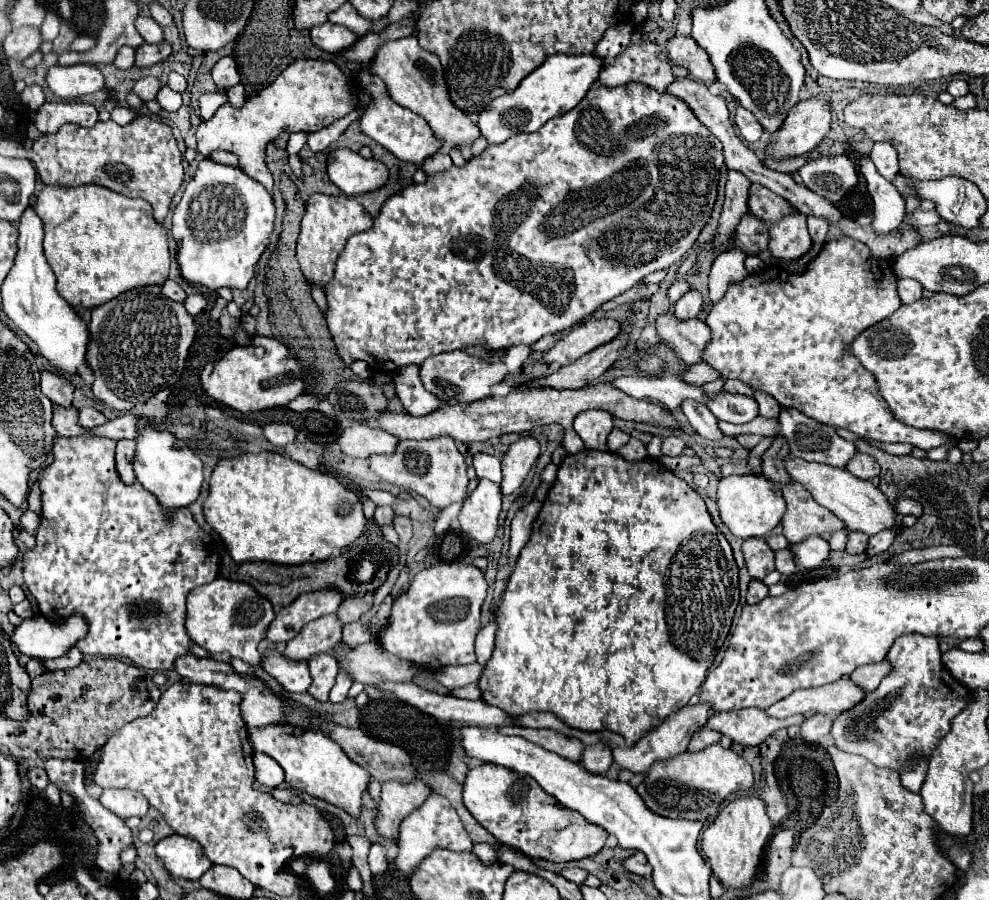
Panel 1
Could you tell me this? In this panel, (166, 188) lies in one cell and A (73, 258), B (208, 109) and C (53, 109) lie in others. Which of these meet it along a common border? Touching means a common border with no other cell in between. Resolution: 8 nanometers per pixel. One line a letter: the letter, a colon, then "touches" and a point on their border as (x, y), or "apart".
A: touches (115, 191)
B: apart
C: touches (71, 123)

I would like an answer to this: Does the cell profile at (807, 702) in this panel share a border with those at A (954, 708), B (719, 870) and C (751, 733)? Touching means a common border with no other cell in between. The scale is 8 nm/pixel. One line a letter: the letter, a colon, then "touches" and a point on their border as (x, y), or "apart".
A: touches (853, 706)
B: apart
C: touches (776, 717)

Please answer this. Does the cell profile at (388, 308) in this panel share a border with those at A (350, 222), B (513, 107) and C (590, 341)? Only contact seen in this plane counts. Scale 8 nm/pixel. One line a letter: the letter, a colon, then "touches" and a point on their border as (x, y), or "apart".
A: touches (343, 249)
B: touches (544, 123)
C: touches (584, 319)

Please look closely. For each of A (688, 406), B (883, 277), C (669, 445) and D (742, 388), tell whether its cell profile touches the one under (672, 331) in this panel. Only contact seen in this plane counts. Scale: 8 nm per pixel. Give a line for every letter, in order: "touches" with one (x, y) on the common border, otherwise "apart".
A: apart
B: touches (710, 341)
C: apart
D: apart

